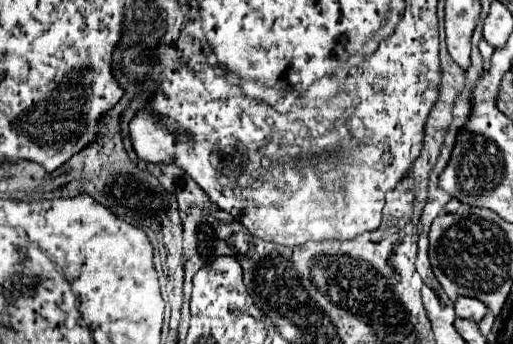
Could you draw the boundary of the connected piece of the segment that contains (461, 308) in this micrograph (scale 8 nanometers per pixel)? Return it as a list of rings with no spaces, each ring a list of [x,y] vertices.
[[[458,297],[454,301],[454,309],[456,309],[456,317],[472,319],[476,323],[488,313],[488,307],[484,303],[480,303],[478,299],[470,299],[470,297]]]

